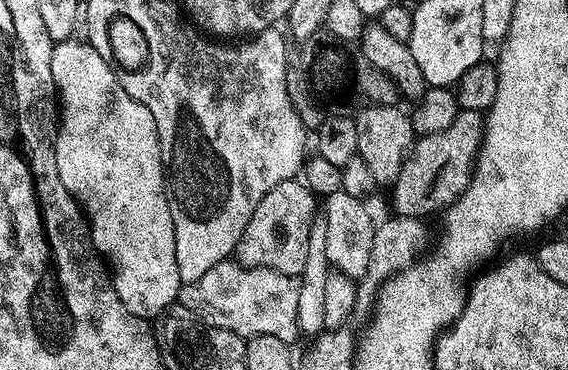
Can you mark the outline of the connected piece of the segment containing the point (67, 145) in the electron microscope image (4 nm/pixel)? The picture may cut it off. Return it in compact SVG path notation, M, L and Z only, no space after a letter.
M70 40L56 43L51 56L51 76L57 85L57 96L59 99L59 125L55 131L53 144L55 148L55 164L59 168L59 180L63 180L63 188L67 188L70 194L77 199L91 227L93 247L95 247L102 259L112 267L113 287L119 292L119 300L123 300L125 307L131 312L135 312L135 316L153 320L153 317L160 310L166 309L165 311L168 311L170 309L168 306L172 302L176 303L178 301L183 285L179 276L179 264L175 264L175 228L171 218L169 196L165 193L165 165L161 163L161 150L141 150L141 146L139 146L139 126L137 124L145 124L141 120L147 120L145 118L147 108L143 108L143 104L139 104L134 98L127 96L127 92L119 84L115 72L110 68L109 62L103 60L103 56L99 56L99 52L95 52L95 48L90 46L88 41L77 41Z

